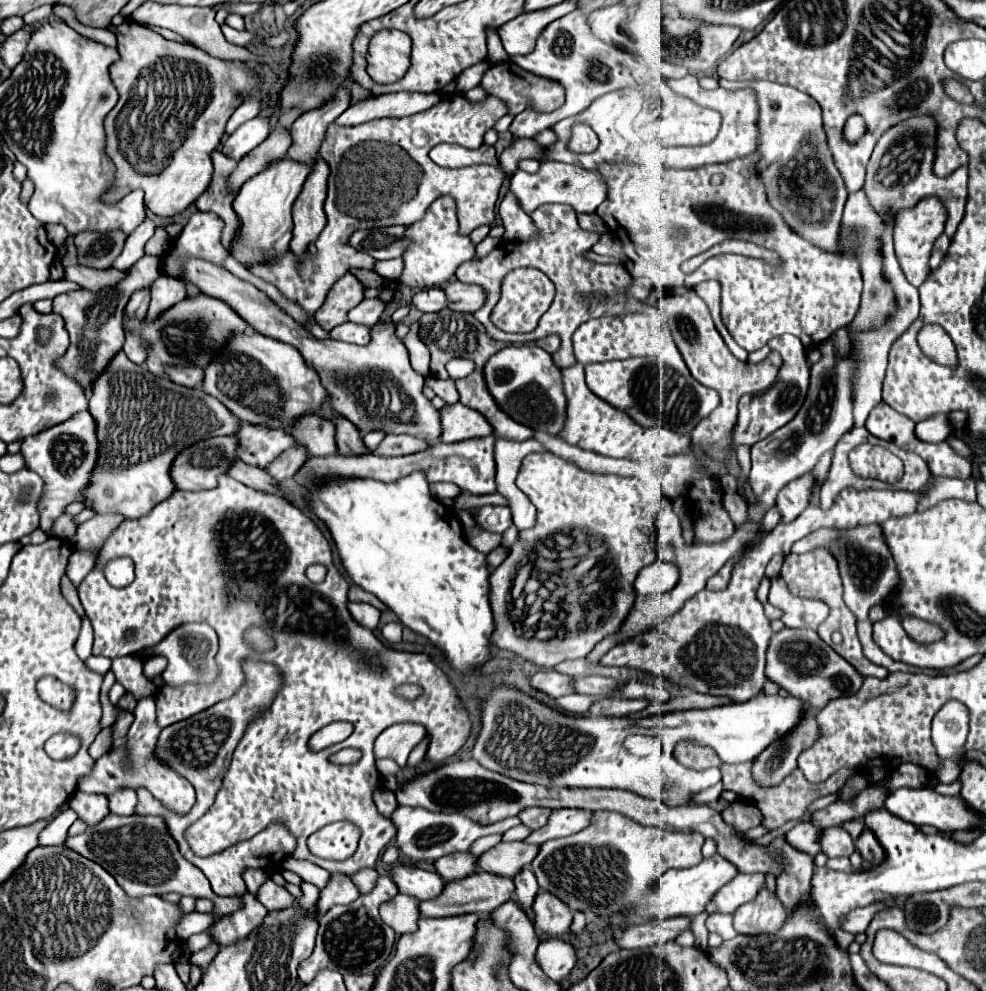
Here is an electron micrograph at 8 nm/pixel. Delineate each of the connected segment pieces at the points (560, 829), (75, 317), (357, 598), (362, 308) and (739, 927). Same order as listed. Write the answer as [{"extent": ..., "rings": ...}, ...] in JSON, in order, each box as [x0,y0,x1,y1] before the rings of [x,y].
[{"extent":[525,808,593,846],"rings":[[[579,808],[553,810],[549,822],[543,828],[535,830],[525,842],[541,846],[543,842],[547,842],[551,838],[571,836],[571,834],[587,828],[591,822],[593,822],[593,812],[591,810],[579,810]]]},{"extent":[53,256,161,392],"rings":[[[143,256],[127,270],[127,276],[121,282],[117,282],[115,286],[101,288],[97,292],[77,290],[77,292],[59,294],[53,298],[53,312],[63,316],[65,328],[71,338],[71,346],[65,352],[63,360],[59,360],[59,368],[63,368],[67,374],[71,374],[79,382],[83,382],[83,388],[87,388],[87,392],[89,392],[91,382],[99,376],[99,372],[109,364],[111,356],[115,356],[125,342],[121,318],[123,318],[123,310],[125,310],[131,294],[139,288],[147,288],[147,284],[153,284],[153,280],[159,274],[161,274],[159,258]]]},{"extent":[349,586,387,610],"rings":[[[351,586],[351,590],[349,590],[349,600],[351,600],[351,602],[367,602],[367,604],[373,604],[375,608],[379,608],[379,610],[387,610],[385,604],[379,604],[379,600],[375,600],[375,596],[371,596],[369,592],[361,590],[359,586]]]},{"extent":[349,298,387,326],"rings":[[[373,298],[373,300],[363,300],[359,306],[355,306],[351,312],[349,312],[349,320],[355,322],[355,324],[367,324],[367,326],[375,326],[383,312],[385,312],[387,304],[379,298]]]},{"extent":[733,888,787,934],"rings":[[[761,888],[755,900],[743,904],[735,912],[733,926],[739,934],[763,934],[775,932],[779,924],[783,924],[787,910],[775,892]]]}]

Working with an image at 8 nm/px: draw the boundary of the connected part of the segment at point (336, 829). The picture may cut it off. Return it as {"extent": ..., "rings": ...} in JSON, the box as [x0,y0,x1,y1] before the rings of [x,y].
{"extent":[309,822,359,860],"rings":[[[335,822],[311,836],[309,850],[319,858],[347,860],[359,840],[359,830],[347,822]]]}

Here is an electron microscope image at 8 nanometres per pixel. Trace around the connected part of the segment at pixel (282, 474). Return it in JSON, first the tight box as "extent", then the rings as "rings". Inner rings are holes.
{"extent":[265,442,309,482],"rings":[[[295,442],[293,448],[285,450],[277,460],[273,460],[265,472],[269,472],[277,482],[283,482],[287,478],[293,478],[293,474],[297,472],[299,466],[305,464],[305,460],[309,458],[307,448],[301,442]]]}

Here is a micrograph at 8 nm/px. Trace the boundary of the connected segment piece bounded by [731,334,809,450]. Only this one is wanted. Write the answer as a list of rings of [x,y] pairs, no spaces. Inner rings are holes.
[[[783,334],[779,338],[769,340],[767,346],[771,350],[775,350],[775,352],[781,354],[783,364],[781,364],[781,370],[777,374],[777,380],[771,384],[769,390],[765,390],[761,394],[743,396],[739,400],[739,418],[737,418],[737,424],[735,424],[733,434],[731,434],[731,448],[733,450],[737,450],[737,446],[741,446],[741,444],[753,446],[755,442],[767,438],[777,428],[781,428],[789,420],[793,420],[795,414],[797,414],[797,410],[801,408],[801,404],[805,400],[805,394],[807,394],[807,386],[809,386],[809,362],[807,362],[807,354],[805,354],[805,348],[803,348],[801,340],[797,336]]]

